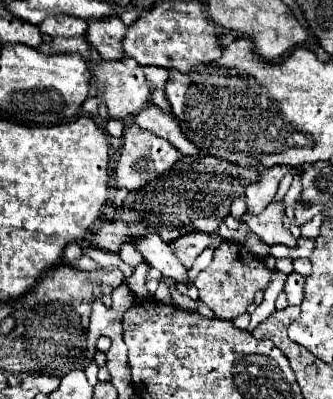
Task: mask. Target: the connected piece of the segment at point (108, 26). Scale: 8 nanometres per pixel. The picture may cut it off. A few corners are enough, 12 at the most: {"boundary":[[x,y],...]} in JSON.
{"boundary":[[118,16],[88,20],[86,42],[104,60],[122,60],[126,24]]}

